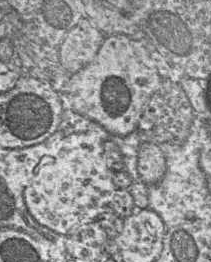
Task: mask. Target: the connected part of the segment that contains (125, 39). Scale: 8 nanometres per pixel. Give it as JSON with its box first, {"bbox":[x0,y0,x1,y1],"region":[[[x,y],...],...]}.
{"bbox":[61,33,162,136],"region":[[[122,33],[107,35],[91,62],[70,75],[61,95],[65,107],[104,127],[110,134],[126,136],[137,129],[141,115],[162,78],[137,56],[131,37]]]}

